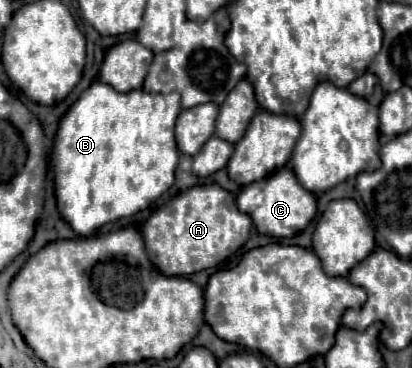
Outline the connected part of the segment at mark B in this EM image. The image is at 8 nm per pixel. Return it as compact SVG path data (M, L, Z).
M166 62L160 80L164 84L162 90L132 90L126 94L116 92L104 82L94 82L80 94L78 102L60 120L51 156L55 194L62 218L78 236L92 236L100 226L108 222L116 222L120 218L128 218L140 210L146 210L174 184L174 170L180 156L174 140L174 124L178 114L187 108L182 108L182 96L178 90L170 90L166 86L170 82L170 70Z

